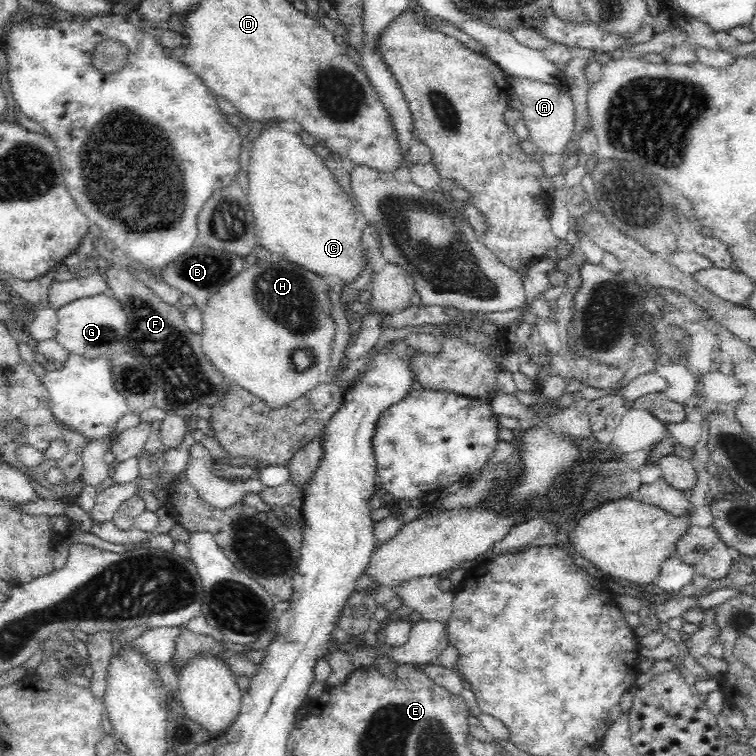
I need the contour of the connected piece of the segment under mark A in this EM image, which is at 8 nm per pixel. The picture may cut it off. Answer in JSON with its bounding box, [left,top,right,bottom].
[508,76,574,156]

